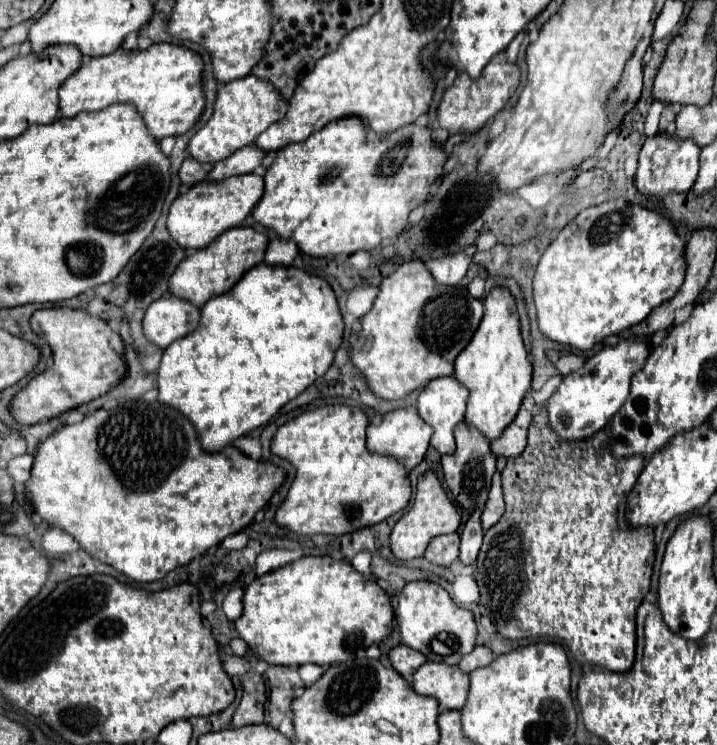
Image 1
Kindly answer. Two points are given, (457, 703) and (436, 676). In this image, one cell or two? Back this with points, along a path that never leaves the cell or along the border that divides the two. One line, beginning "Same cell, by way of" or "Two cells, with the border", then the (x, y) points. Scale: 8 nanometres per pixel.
Same cell, by way of (446, 687)

